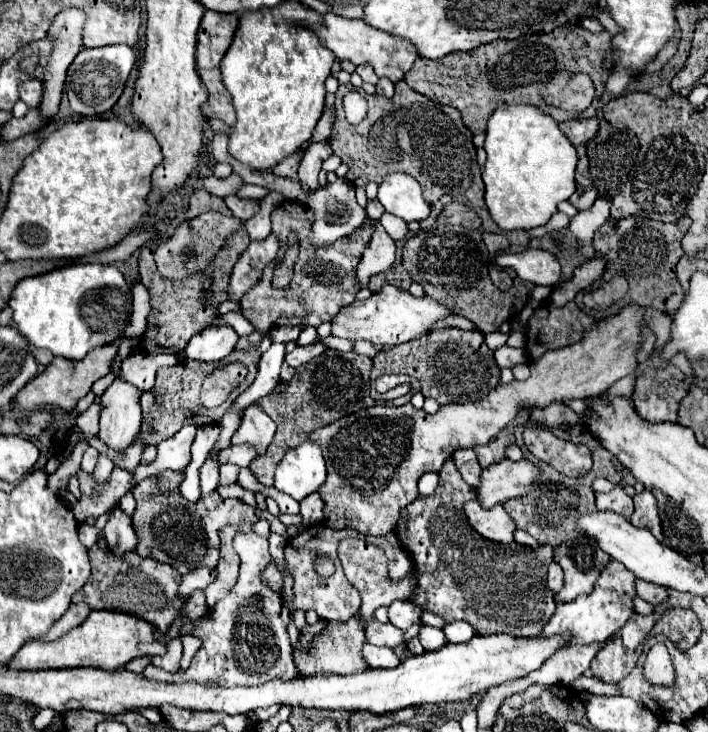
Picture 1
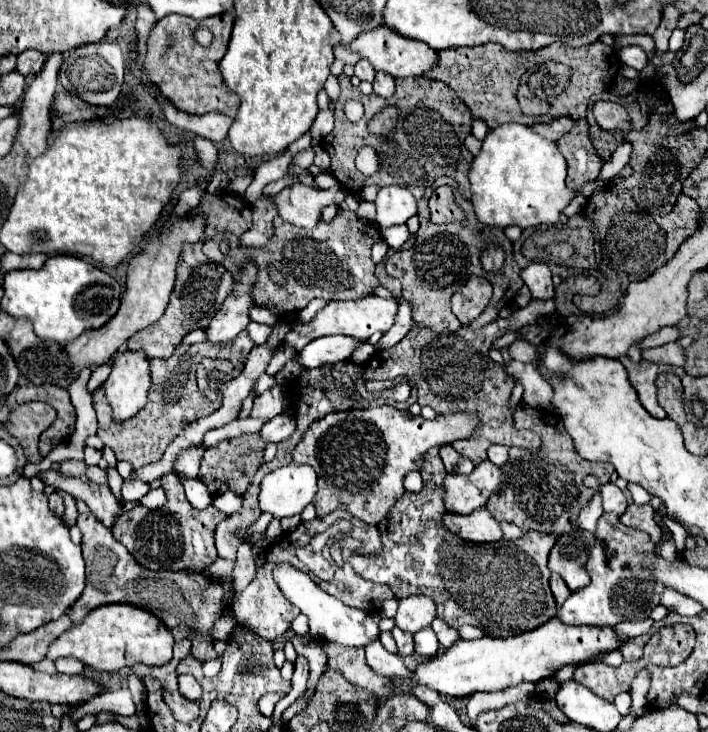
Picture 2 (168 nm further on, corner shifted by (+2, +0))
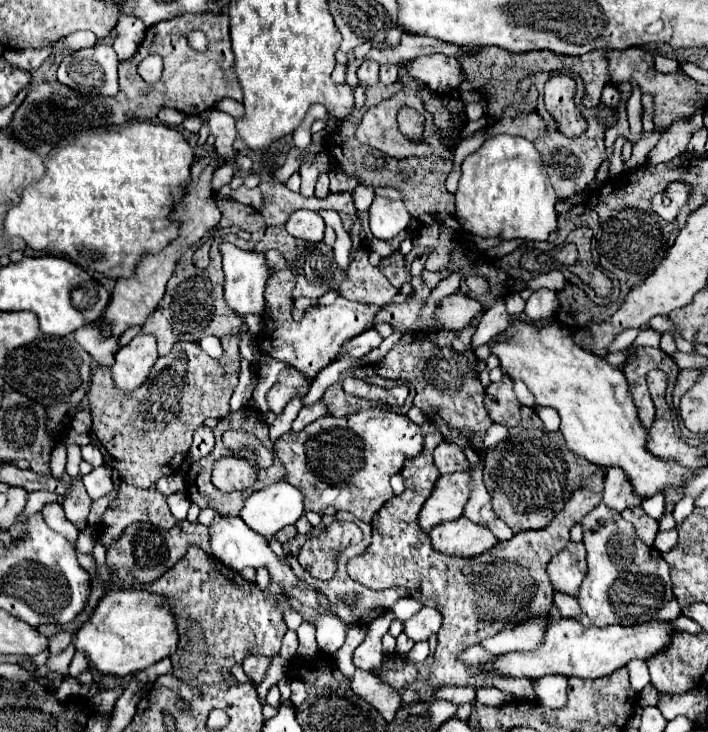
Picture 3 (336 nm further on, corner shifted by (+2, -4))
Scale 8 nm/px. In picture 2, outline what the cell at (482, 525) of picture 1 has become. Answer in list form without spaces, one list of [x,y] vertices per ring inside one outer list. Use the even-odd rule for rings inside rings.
[[[478,508],[472,514],[458,516],[458,514],[444,514],[442,524],[446,530],[456,534],[466,542],[492,542],[502,540],[500,522],[486,508]]]

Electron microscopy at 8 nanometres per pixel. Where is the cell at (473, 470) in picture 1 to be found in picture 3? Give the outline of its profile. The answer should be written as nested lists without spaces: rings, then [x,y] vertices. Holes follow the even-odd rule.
[[[442,442],[436,450],[434,450],[434,464],[442,474],[454,474],[454,472],[466,472],[470,468],[468,458],[464,456],[464,452],[452,444],[452,442]]]

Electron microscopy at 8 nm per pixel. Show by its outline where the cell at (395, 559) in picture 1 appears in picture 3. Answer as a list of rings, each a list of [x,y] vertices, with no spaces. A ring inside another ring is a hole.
[[[362,522],[360,524],[360,528],[364,528],[364,540],[360,542],[360,544],[356,544],[354,546],[346,547],[344,552],[340,552],[337,560],[337,570],[334,574],[334,578],[332,580],[328,580],[328,582],[320,582],[320,580],[316,580],[316,578],[312,578],[300,564],[298,564],[298,560],[296,560],[296,556],[298,556],[298,550],[302,548],[302,540],[306,540],[306,536],[304,534],[296,534],[292,540],[288,540],[288,542],[284,542],[284,560],[292,566],[292,570],[296,572],[296,576],[300,576],[304,582],[308,582],[310,586],[316,586],[318,588],[318,592],[320,594],[324,594],[326,598],[328,598],[328,602],[330,602],[330,610],[332,612],[336,612],[340,618],[344,618],[346,622],[350,622],[350,624],[360,624],[360,626],[368,626],[372,620],[376,620],[378,616],[382,616],[384,612],[388,612],[388,604],[395,603],[401,597],[408,597],[408,590],[405,588],[389,588],[387,590],[382,590],[382,592],[376,592],[376,590],[370,590],[370,588],[366,588],[366,586],[362,586],[362,584],[358,584],[358,582],[354,582],[348,575],[346,575],[346,565],[349,559],[356,556],[356,554],[362,554],[368,546],[370,546],[370,524],[366,524],[366,522]]]

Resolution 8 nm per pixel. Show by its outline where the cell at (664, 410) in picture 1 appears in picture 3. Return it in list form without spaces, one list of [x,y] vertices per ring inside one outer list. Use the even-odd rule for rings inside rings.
[[[636,348],[634,356],[622,368],[628,378],[634,404],[638,408],[638,418],[646,428],[650,428],[654,422],[654,404],[646,386],[646,374],[654,368],[664,368],[660,366],[662,360],[664,360],[664,352],[660,348]]]

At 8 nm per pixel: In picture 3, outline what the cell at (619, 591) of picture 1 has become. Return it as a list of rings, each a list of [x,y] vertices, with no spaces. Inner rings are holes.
[[[606,504],[596,506],[588,516],[582,518],[584,526],[584,546],[588,552],[588,574],[580,586],[578,604],[582,608],[580,616],[576,618],[582,626],[636,626],[644,624],[654,618],[654,614],[672,598],[672,582],[670,582],[670,570],[664,562],[662,554],[656,548],[646,546],[638,536],[632,524],[622,520],[622,516],[614,510],[610,510]]]

